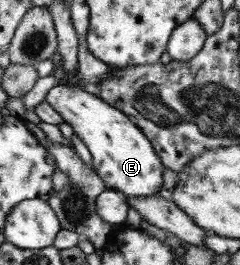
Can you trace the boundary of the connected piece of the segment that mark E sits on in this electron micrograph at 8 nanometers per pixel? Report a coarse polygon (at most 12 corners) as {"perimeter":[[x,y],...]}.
{"perimeter":[[59,81],[45,101],[107,188],[159,194],[162,156],[126,112]]}

